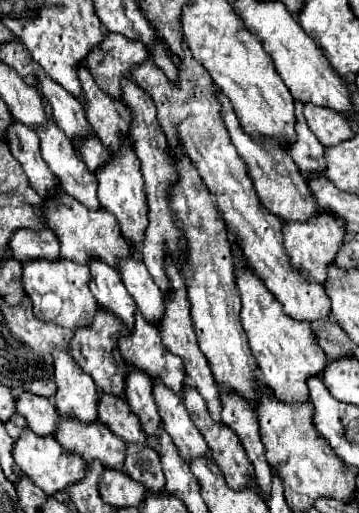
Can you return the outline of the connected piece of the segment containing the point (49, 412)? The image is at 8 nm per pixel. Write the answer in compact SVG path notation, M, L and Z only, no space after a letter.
M20 394L16 402L16 410L26 418L28 428L36 432L38 436L54 434L54 424L58 418L56 406L50 404L48 398L36 396L36 394Z

